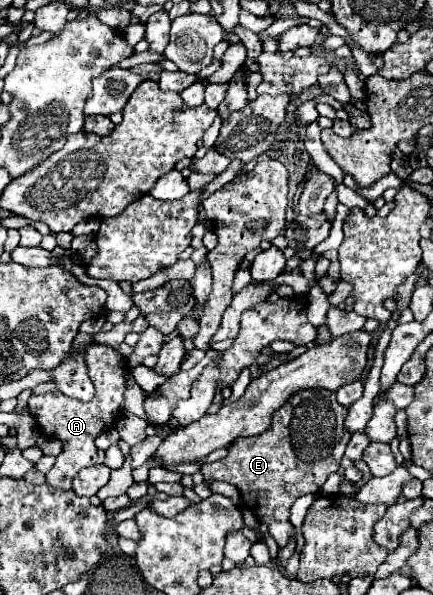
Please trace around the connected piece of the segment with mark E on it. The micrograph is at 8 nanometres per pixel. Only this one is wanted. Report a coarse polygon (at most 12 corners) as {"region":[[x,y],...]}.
{"region":[[300,391],[266,433],[200,467],[232,483],[278,547],[292,503],[340,469],[346,407]]}

